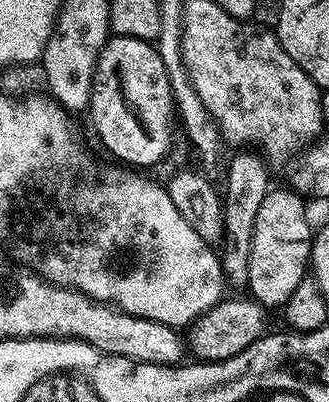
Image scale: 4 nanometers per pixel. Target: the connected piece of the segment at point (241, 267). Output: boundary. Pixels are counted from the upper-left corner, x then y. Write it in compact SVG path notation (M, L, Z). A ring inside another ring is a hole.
M237 151L229 161L229 170L225 173L225 189L223 185L223 206L225 208L225 236L223 244L219 249L221 259L221 270L225 272L225 280L230 286L249 284L249 264L251 263L251 235L255 231L255 219L259 215L259 206L262 205L263 199L267 199L271 182L269 182L269 169L266 158L260 152L245 153L249 151Z

